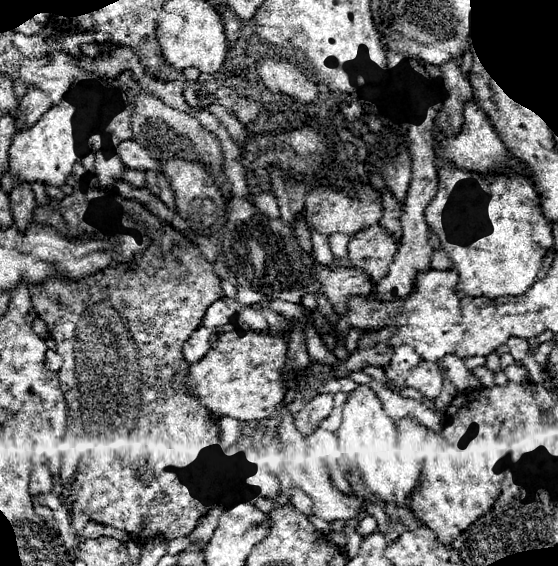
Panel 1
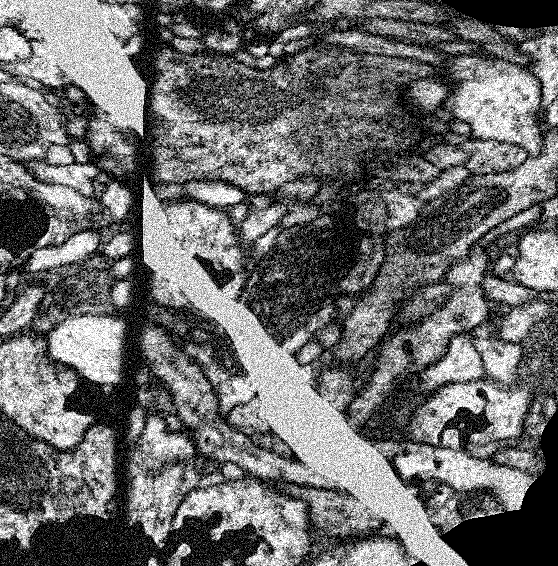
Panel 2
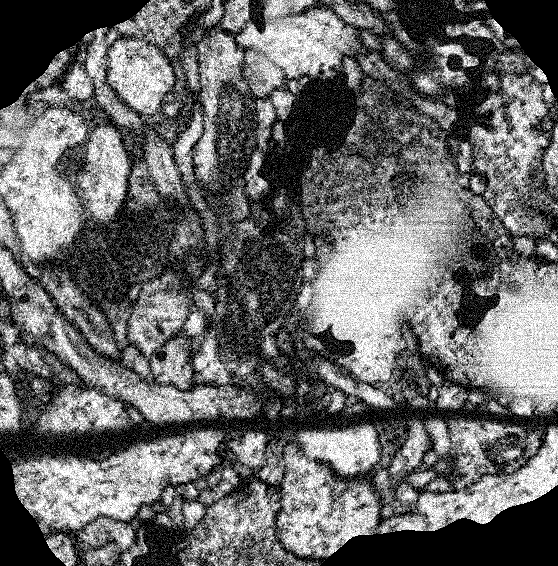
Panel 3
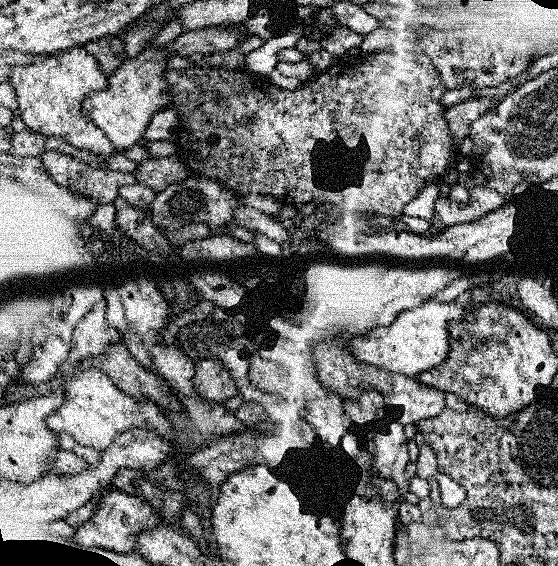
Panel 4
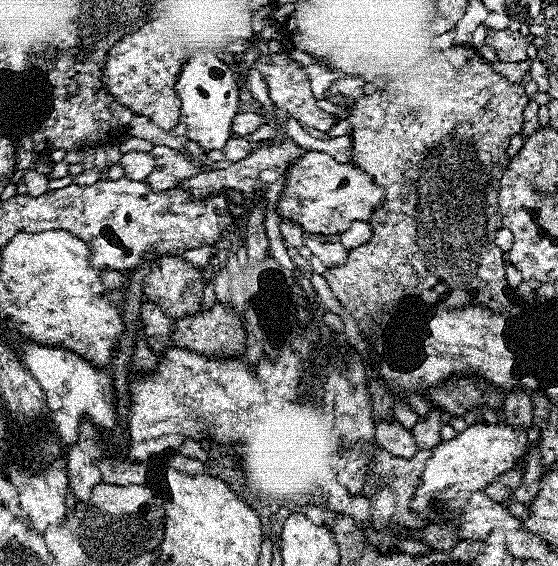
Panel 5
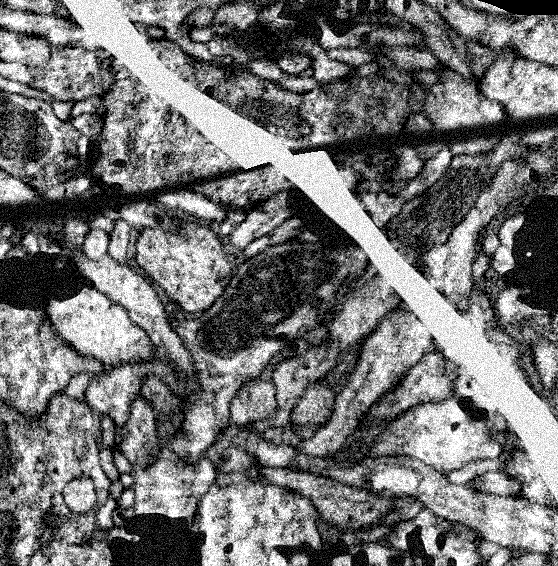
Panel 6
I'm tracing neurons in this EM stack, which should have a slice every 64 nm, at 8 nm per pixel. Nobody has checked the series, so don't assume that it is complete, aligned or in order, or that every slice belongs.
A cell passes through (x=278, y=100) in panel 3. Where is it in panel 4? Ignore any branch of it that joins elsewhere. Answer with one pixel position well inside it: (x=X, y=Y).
(x=137, y=195)

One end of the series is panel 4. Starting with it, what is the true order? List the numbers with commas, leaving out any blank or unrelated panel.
4, 6, 2, 3, 1, 5

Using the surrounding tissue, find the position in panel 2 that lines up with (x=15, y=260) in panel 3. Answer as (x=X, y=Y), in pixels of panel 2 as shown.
(x=453, y=453)

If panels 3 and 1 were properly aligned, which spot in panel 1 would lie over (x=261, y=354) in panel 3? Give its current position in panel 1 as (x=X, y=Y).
(x=324, y=311)

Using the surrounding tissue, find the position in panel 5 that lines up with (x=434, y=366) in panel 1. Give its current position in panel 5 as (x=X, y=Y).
(x=125, y=172)

